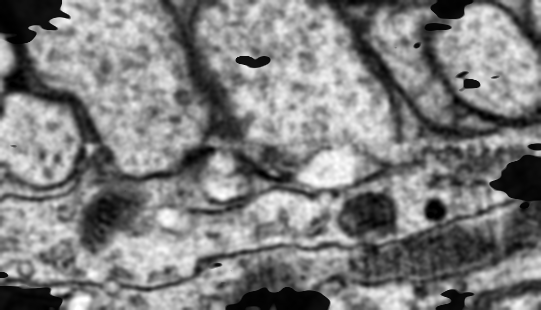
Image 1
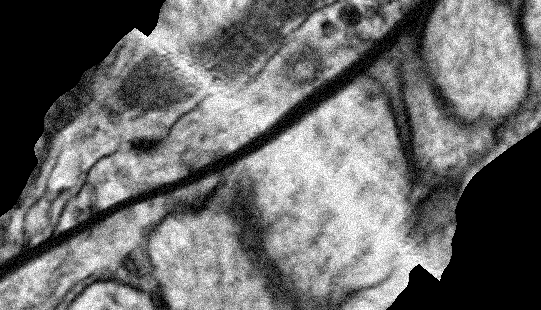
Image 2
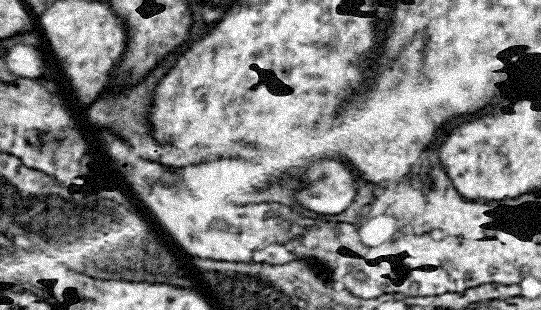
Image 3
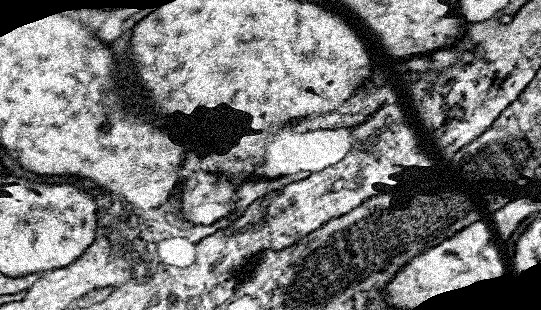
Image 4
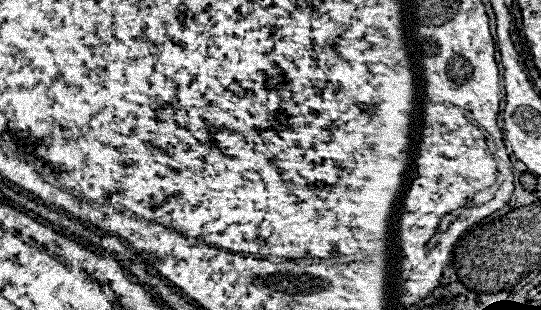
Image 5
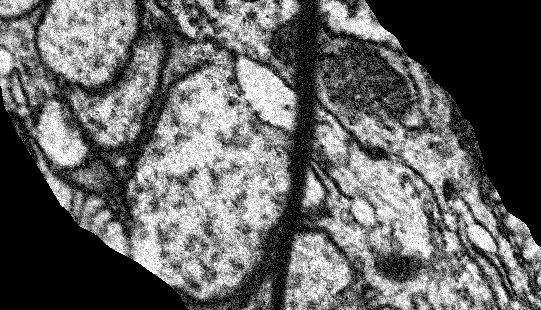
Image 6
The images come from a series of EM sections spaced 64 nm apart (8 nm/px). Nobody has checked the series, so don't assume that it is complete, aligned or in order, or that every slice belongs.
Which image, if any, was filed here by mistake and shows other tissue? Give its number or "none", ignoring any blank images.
5

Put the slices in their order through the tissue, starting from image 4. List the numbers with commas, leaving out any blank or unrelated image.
4, 3, 2, 6, 1

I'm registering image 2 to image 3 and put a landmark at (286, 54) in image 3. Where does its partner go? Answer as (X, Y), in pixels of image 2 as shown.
(326, 215)

